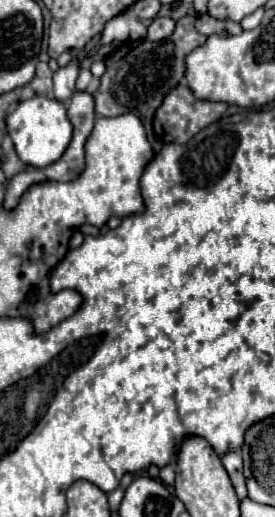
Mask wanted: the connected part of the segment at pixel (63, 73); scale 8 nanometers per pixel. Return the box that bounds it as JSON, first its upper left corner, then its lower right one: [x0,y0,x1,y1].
[54,59,80,103]

